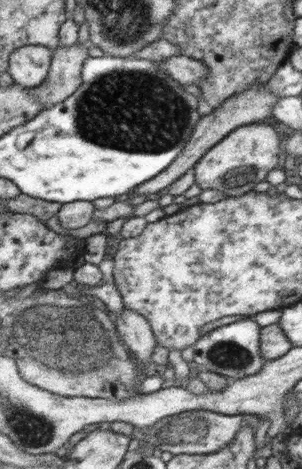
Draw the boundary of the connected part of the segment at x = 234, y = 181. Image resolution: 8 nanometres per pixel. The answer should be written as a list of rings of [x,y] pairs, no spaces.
[[[271,121],[244,125],[229,133],[220,143],[209,149],[193,168],[195,183],[205,189],[215,189],[223,193],[225,198],[243,197],[256,185],[263,181],[267,173],[279,165],[279,137]]]

